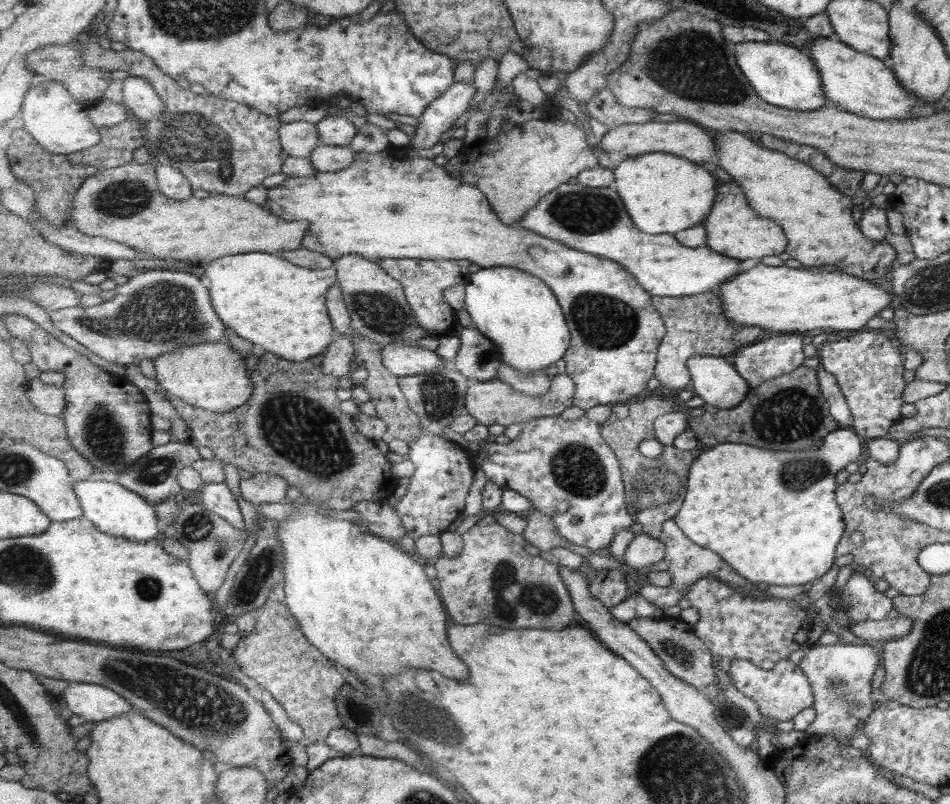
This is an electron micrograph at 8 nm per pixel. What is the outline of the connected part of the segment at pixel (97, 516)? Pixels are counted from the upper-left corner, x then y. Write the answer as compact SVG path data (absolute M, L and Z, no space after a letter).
M87 479L75 481L74 487L80 498L81 507L84 508L84 516L93 522L99 530L137 542L151 541L159 534L155 506L117 481L95 482Z

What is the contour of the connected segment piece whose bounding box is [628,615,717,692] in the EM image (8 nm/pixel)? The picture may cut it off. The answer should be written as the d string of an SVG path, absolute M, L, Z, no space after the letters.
M679 617L663 618L634 618L628 622L633 630L644 638L645 642L659 655L673 675L679 677L682 681L689 683L696 689L705 692L705 687L709 684L717 685L717 676L713 668L712 650L709 650L707 643L696 634L694 625L685 622Z

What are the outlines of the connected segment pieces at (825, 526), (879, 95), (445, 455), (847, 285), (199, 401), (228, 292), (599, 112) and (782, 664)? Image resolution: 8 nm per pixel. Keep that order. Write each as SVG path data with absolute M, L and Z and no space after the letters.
M850 428L832 430L822 441L819 447L795 452L761 450L743 443L707 449L693 462L689 494L675 522L693 542L721 554L739 576L751 583L789 586L811 582L831 568L835 547L843 536L844 522L834 500L835 472L864 454L864 440Z
M835 37L815 38L809 44L803 44L799 47L805 50L820 74L820 86L822 86L826 98L824 106L831 106L835 102L845 112L872 119L906 119L910 117L909 110L917 104L918 98L900 86L900 82L894 77L887 62L873 58L873 55L853 50L841 41L837 41Z
M425 429L419 431L418 437L409 442L409 446L406 457L415 463L416 473L411 477L407 495L399 501L398 515L407 536L414 540L425 535L441 535L465 510L475 474L474 458L469 450Z
M758 264L716 291L724 302L724 315L732 324L756 326L774 334L805 334L815 328L833 330L862 330L869 318L889 306L893 300L888 288L853 277L836 268L814 270L765 266Z
M202 342L185 347L179 351L163 354L154 361L155 380L167 395L177 396L185 402L213 412L231 412L243 406L253 394L253 380L247 374L245 357L231 349L227 342Z
M254 251L207 262L204 279L211 280L213 306L219 318L241 338L251 340L253 344L259 344L285 360L306 362L309 358L324 354L335 340L333 321L325 304L329 289L338 283L338 270L335 267L309 270L279 255Z
M605 87L587 104L587 113L604 124L608 131L615 130L623 123L646 123L658 114L651 108L629 108L619 104L618 97Z
M788 659L777 661L769 670L758 667L748 660L736 660L731 662L727 674L737 690L757 704L759 714L767 725L775 726L777 723L789 721L801 713L801 710L814 705L813 693L806 676Z

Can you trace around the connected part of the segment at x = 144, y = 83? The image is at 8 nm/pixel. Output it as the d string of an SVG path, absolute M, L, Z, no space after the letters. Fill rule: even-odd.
M129 75L123 80L123 103L136 119L143 122L163 117L166 102L147 79Z

